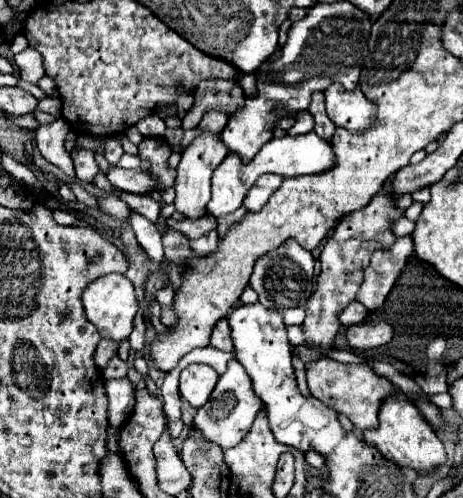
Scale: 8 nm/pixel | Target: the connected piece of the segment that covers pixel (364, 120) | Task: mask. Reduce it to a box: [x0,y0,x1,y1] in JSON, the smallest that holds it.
[325,84,377,132]

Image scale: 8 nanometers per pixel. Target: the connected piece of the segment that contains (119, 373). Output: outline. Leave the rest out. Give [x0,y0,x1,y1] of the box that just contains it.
[103,358,129,378]

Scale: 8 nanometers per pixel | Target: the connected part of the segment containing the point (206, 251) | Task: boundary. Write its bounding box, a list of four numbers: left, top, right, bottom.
[191,232,219,256]

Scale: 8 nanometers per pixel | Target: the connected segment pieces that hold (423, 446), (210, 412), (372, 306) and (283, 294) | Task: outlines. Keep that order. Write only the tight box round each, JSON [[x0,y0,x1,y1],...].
[[363,396,447,476],[193,358,263,448],[357,234,413,310],[251,238,313,324]]

